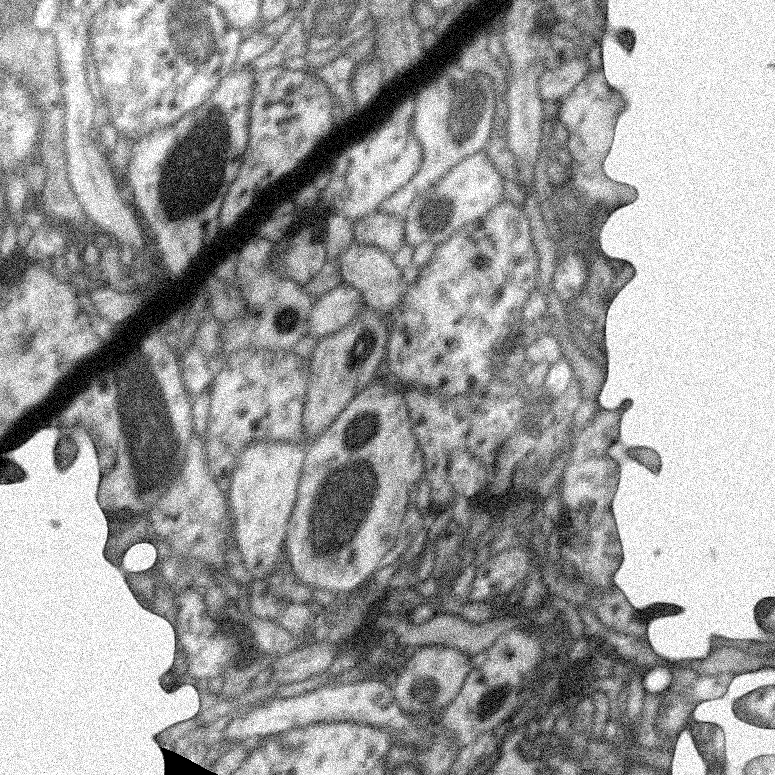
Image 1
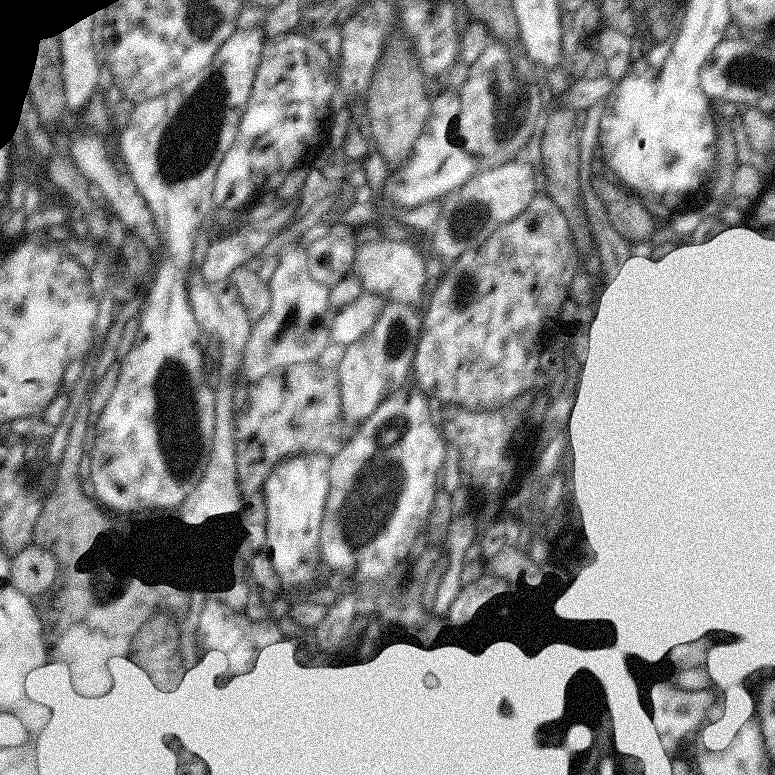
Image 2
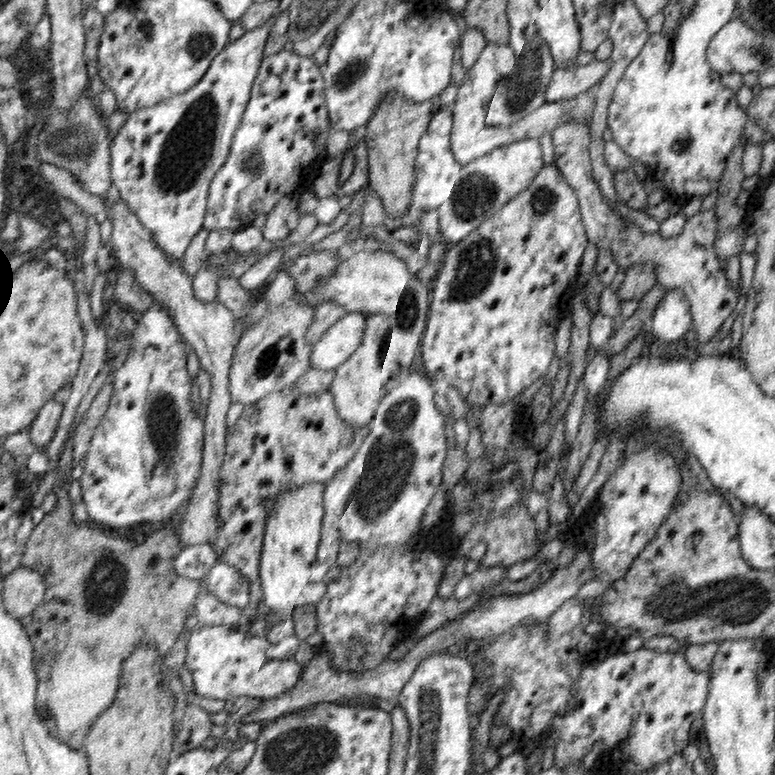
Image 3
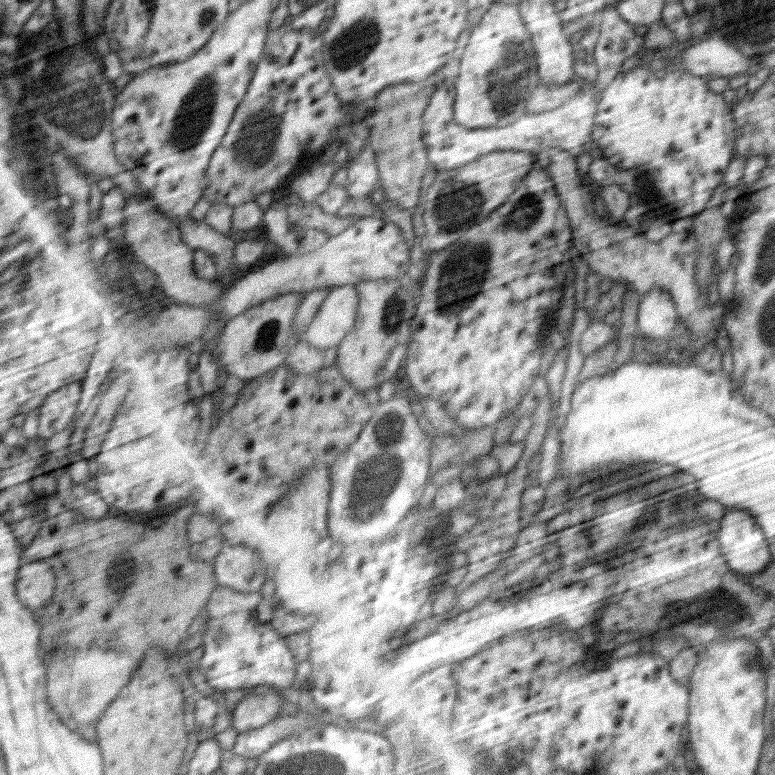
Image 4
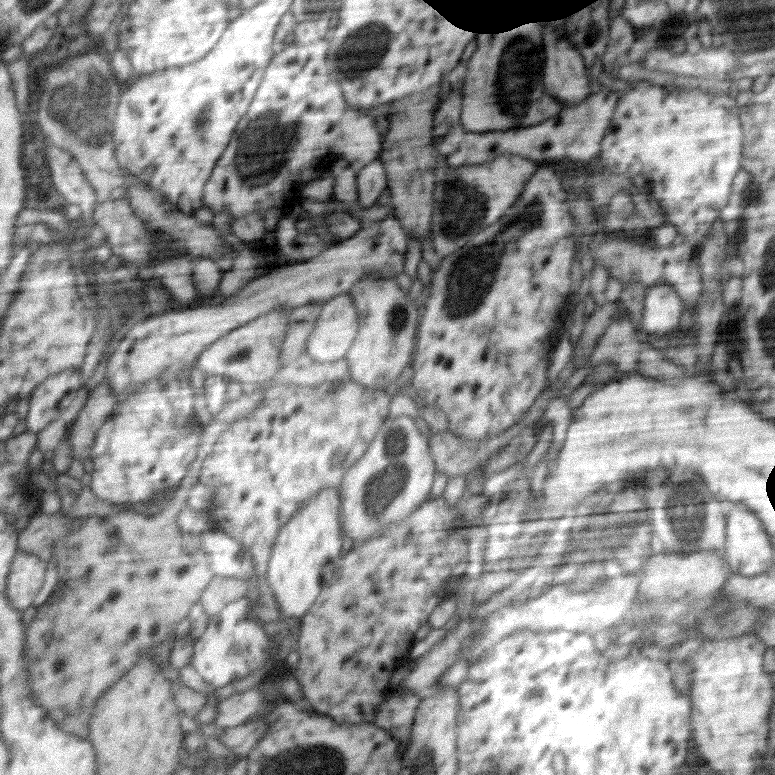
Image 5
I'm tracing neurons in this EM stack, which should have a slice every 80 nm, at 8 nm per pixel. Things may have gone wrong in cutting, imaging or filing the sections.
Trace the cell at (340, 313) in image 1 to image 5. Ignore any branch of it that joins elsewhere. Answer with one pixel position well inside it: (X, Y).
(336, 332)

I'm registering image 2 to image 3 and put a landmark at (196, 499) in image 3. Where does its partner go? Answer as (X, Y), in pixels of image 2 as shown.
(205, 479)

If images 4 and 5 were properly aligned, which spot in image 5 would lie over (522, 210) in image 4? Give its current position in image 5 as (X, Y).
(528, 218)

